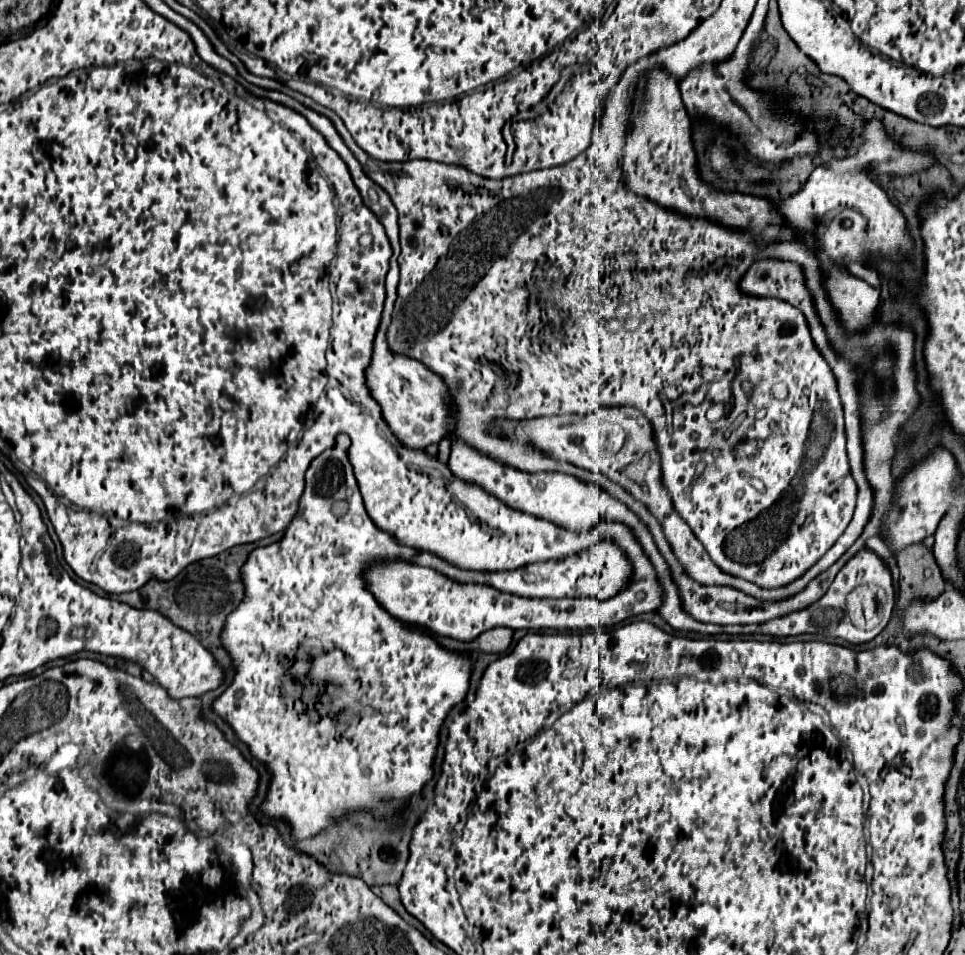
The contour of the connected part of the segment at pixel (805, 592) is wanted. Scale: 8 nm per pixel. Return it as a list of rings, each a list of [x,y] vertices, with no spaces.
[[[618,485],[618,499],[624,501],[624,503],[648,525],[648,529],[652,531],[654,541],[656,541],[660,553],[662,553],[664,559],[668,561],[668,565],[670,565],[670,569],[672,569],[672,575],[674,575],[674,579],[676,579],[676,583],[678,583],[678,587],[680,587],[680,595],[682,595],[682,601],[684,601],[684,609],[686,609],[696,621],[702,621],[702,623],[716,623],[716,625],[762,623],[762,621],[770,621],[772,617],[782,617],[784,613],[792,613],[792,609],[804,609],[804,607],[808,607],[812,601],[820,599],[820,597],[826,593],[826,589],[830,587],[830,583],[834,581],[834,577],[836,577],[836,573],[842,569],[842,565],[844,565],[848,559],[854,557],[854,553],[848,553],[848,551],[846,551],[830,569],[826,569],[824,573],[820,573],[818,577],[814,577],[814,579],[812,579],[800,593],[796,593],[794,597],[788,597],[788,599],[782,599],[782,601],[776,601],[776,603],[760,601],[760,599],[754,599],[754,597],[750,597],[750,595],[746,595],[746,593],[742,593],[742,591],[738,591],[738,589],[734,589],[734,587],[726,587],[726,585],[702,585],[702,583],[690,579],[690,577],[686,575],[682,563],[680,563],[680,561],[676,559],[676,555],[672,553],[672,547],[670,547],[670,543],[668,543],[668,539],[666,539],[666,535],[664,535],[664,531],[662,531],[660,521],[658,521],[652,513],[648,513],[646,505],[644,505],[642,501],[634,499],[634,497],[632,497],[628,491],[624,491],[620,485]]]

